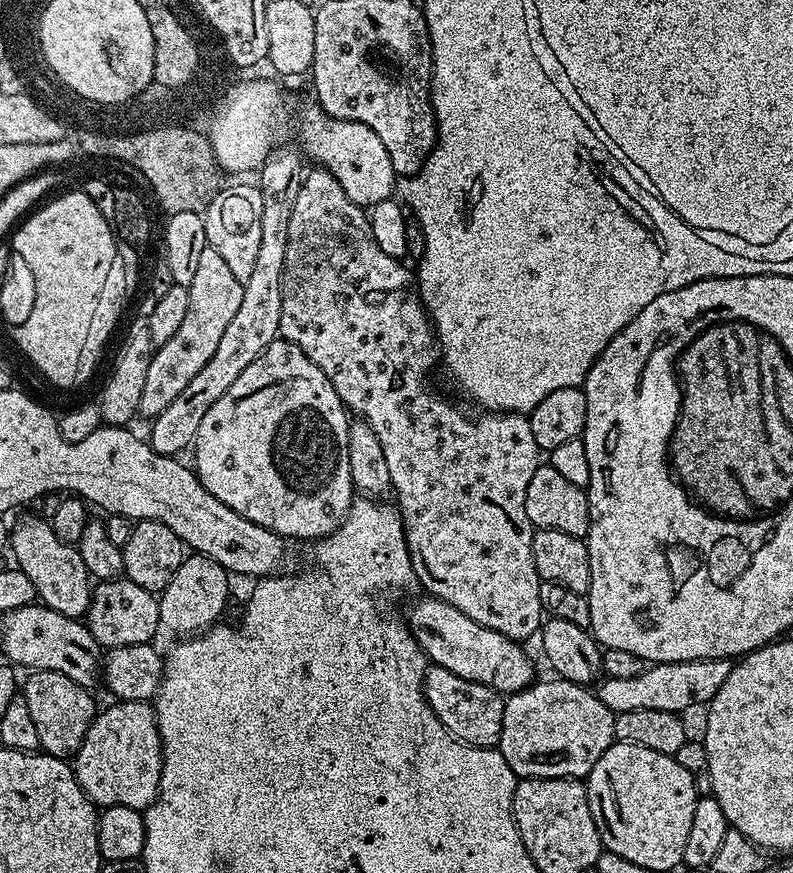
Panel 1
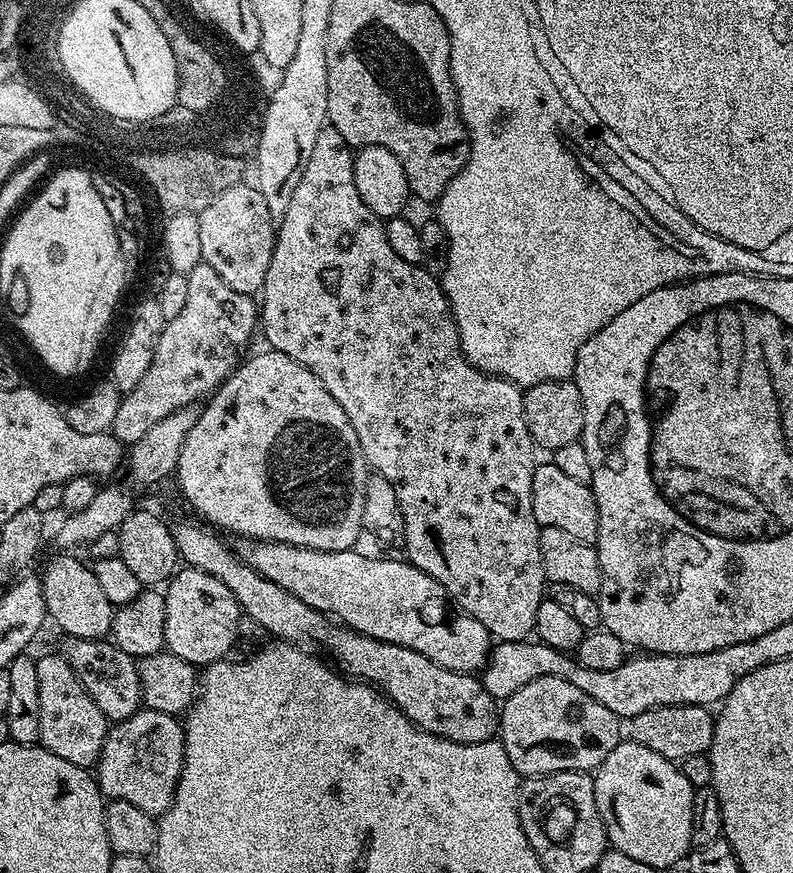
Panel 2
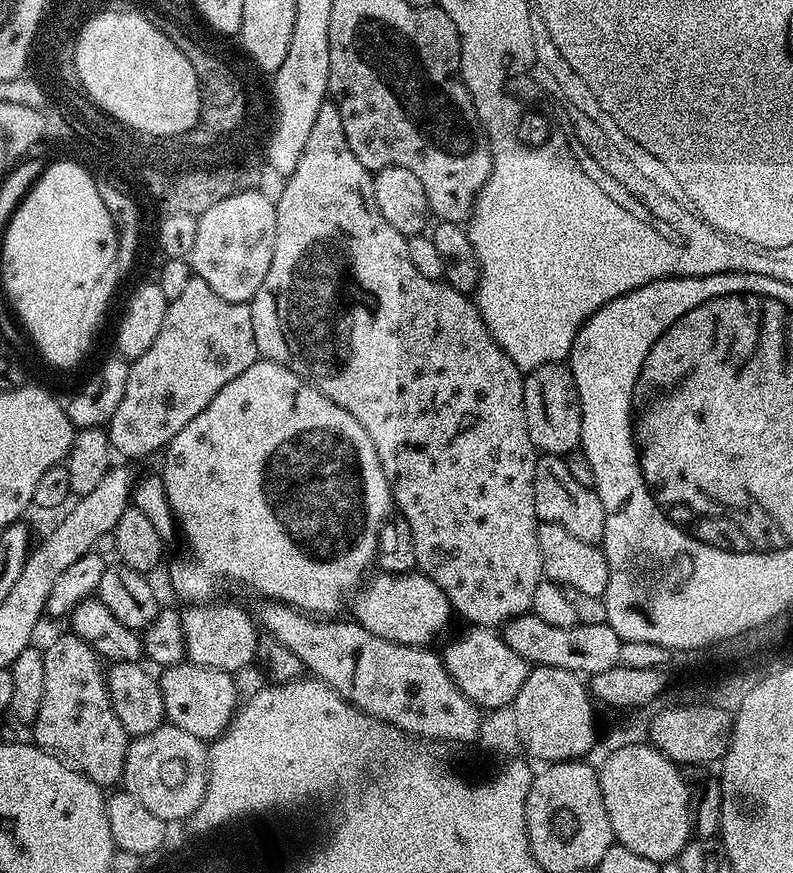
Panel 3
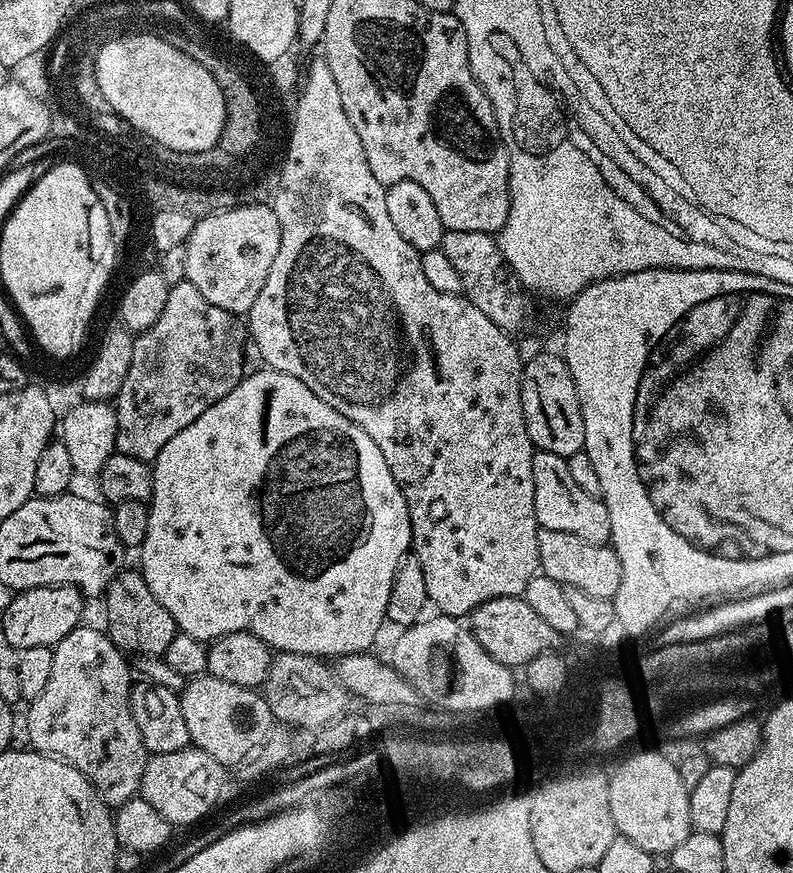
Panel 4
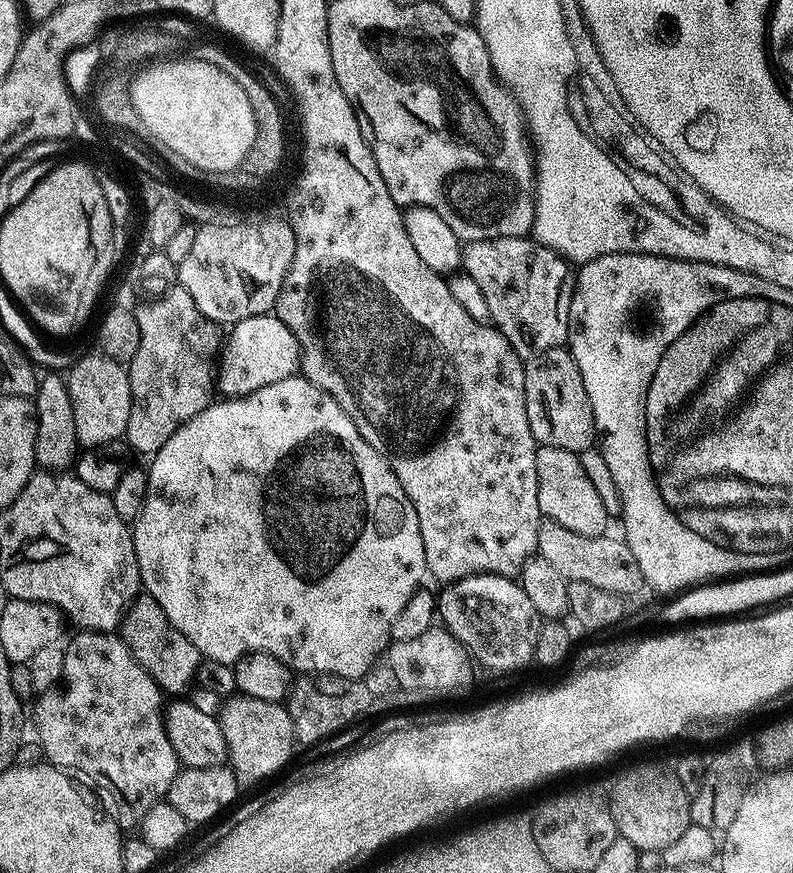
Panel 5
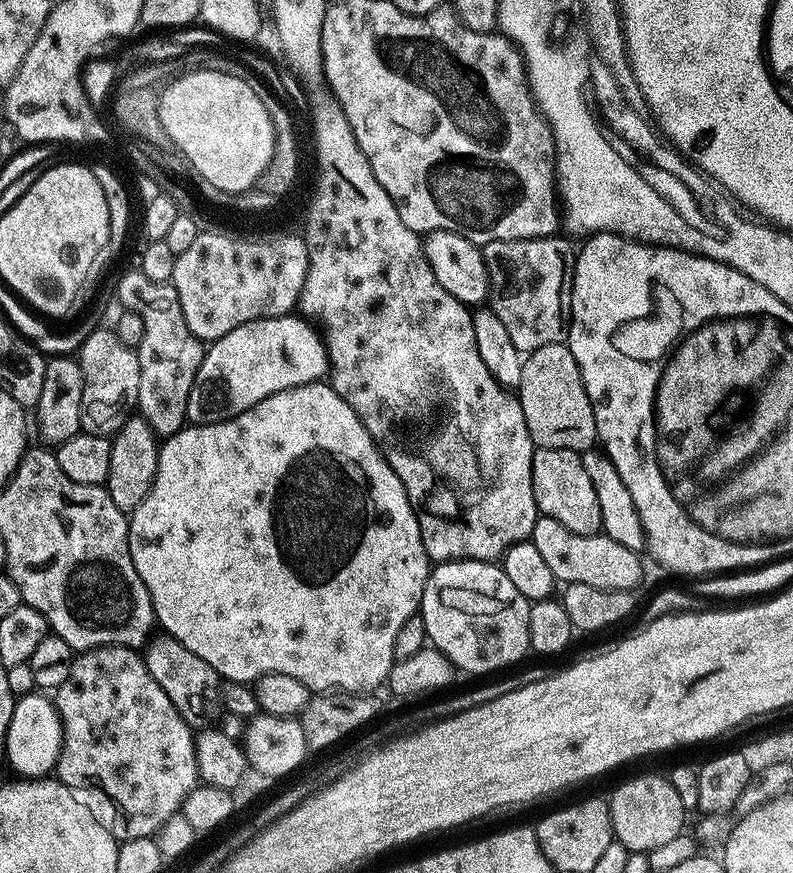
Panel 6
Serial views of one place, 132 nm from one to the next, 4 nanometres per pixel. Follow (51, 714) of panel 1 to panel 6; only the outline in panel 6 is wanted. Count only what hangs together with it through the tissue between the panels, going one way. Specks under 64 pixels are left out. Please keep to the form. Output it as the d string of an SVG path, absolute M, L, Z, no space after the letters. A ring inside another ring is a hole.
M109 644L103 648L89 648L81 651L73 659L70 666L70 674L66 682L62 682L60 688L55 689L54 705L56 713L60 719L60 756L56 759L55 775L58 777L61 785L72 786L72 783L81 776L84 780L93 780L114 803L120 807L120 812L124 815L124 833L127 838L146 838L155 837L158 829L164 825L171 816L177 815L183 809L184 800L197 787L198 773L196 770L196 744L194 741L194 732L189 721L178 714L174 702L166 698L166 690L154 682L154 674L144 665L143 655L135 648L124 648L121 644Z

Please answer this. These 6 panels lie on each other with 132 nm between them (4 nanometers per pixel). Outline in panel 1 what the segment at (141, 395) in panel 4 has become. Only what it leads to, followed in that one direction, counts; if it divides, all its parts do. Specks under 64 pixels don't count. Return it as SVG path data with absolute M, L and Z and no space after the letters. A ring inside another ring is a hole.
M206 247L202 250L194 282L187 284L190 294L190 307L186 310L186 318L178 325L178 331L170 337L170 342L159 345L150 358L150 371L146 373L146 390L142 390L142 402L139 415L155 418L182 394L188 383L197 376L198 370L210 362L210 357L218 347L226 326L234 319L238 306L242 306L244 285L234 278L234 274L226 266L226 261L218 254L218 250Z

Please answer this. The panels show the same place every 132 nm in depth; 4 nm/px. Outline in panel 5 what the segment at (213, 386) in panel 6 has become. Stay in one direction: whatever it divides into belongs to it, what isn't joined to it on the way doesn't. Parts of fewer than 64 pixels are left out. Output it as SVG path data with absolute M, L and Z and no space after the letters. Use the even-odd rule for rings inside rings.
M274 314L239 320L231 325L218 357L218 392L224 398L249 396L262 386L297 375L300 347L290 330Z

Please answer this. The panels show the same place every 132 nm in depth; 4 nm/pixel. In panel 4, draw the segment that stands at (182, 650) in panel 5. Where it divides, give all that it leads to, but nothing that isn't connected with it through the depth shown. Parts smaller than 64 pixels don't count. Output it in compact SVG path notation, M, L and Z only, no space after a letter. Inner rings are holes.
M121 570L112 579L108 591L102 597L104 616L108 619L106 631L109 638L125 654L136 656L163 656L166 646L174 642L178 631L174 618L158 598L146 586L146 578L139 570Z

